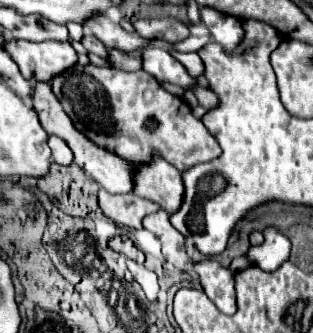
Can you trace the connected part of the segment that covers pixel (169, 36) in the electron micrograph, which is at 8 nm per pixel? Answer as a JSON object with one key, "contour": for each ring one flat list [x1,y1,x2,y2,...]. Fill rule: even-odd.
{"contour":[[160,18,160,20,136,20,134,22,136,32,142,38,162,38,168,40,170,44,180,42,188,38,188,26,178,22,176,18]]}

